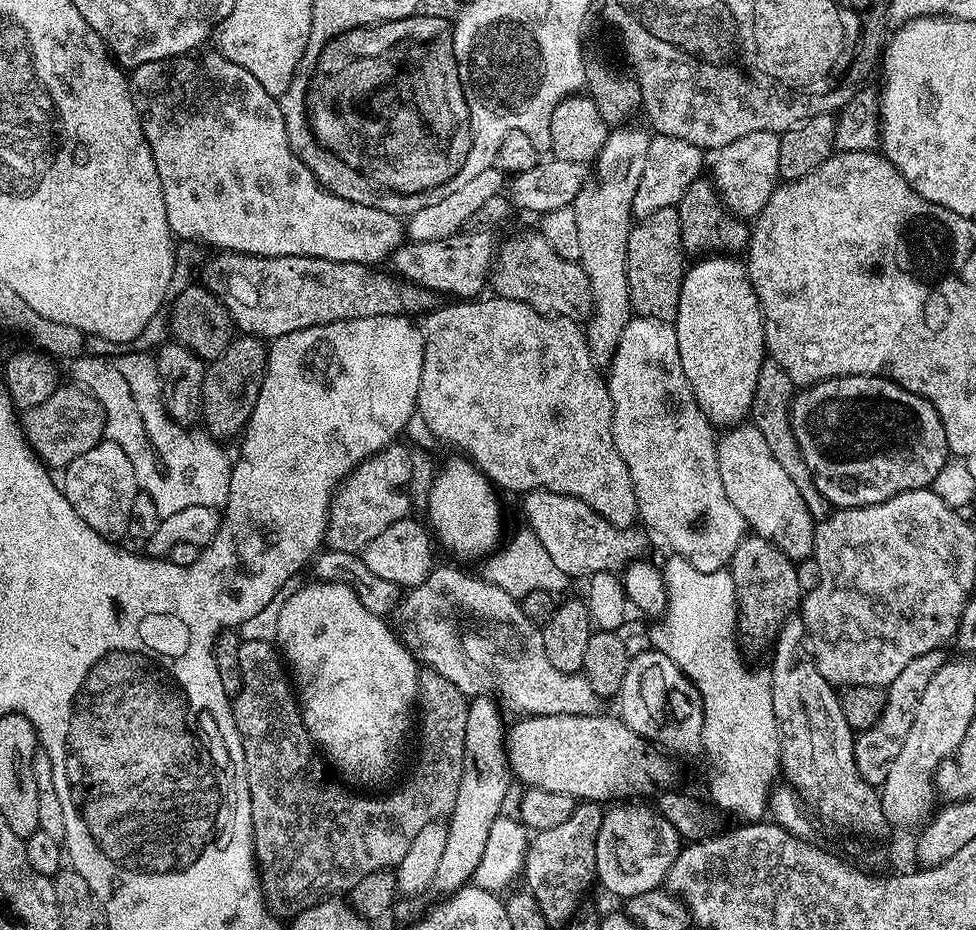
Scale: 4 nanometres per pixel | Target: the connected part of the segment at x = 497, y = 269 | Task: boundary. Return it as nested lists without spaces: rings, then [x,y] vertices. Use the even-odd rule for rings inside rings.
[[[520,234],[517,240],[508,240],[495,253],[490,264],[490,288],[497,297],[506,300],[517,300],[523,304],[529,304],[532,309],[541,314],[553,314],[557,312],[560,316],[568,316],[575,308],[585,307],[589,299],[588,281],[585,279],[583,269],[579,263],[571,260],[564,260],[544,241],[540,236],[536,241],[532,241],[527,234]]]

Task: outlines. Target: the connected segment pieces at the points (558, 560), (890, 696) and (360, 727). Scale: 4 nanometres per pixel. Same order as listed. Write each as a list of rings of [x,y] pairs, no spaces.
[[[537,488],[523,493],[522,500],[524,500],[524,516],[528,519],[527,527],[538,538],[538,542],[544,547],[546,554],[550,554],[550,558],[554,558],[554,566],[558,566],[558,570],[562,570],[565,574],[583,570],[584,544],[597,544],[598,547],[609,548],[612,552],[625,552],[628,558],[640,558],[645,555],[643,552],[648,540],[642,533],[635,532],[632,526],[621,530],[615,523],[602,518],[599,513],[576,496],[568,496],[564,492],[549,492],[546,488]]]
[[[940,650],[926,652],[908,662],[906,666],[902,666],[898,678],[894,678],[886,685],[884,707],[880,710],[879,718],[855,737],[853,756],[856,759],[856,768],[868,784],[879,785],[884,779],[885,769],[902,750],[912,729],[918,702],[924,699],[924,691],[930,678],[934,678],[936,671],[944,665],[946,656],[942,653]]]
[[[324,584],[300,588],[284,605],[279,605],[278,611],[278,648],[290,665],[294,680],[296,675],[294,688],[309,737],[324,747],[325,754],[350,779],[360,784],[386,783],[396,768],[408,723],[414,720],[418,664],[412,653],[395,631],[389,625],[387,628],[379,615],[368,612],[357,593],[344,584],[337,586],[336,600],[328,600],[328,588]]]

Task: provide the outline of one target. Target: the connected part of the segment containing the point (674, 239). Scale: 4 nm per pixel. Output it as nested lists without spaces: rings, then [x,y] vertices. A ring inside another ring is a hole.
[[[675,207],[659,208],[649,216],[639,217],[628,229],[626,282],[628,301],[637,317],[649,316],[655,320],[675,317],[686,271],[680,218],[681,213]]]

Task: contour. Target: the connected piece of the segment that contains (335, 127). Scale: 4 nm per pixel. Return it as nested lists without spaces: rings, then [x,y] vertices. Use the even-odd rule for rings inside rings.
[[[407,16],[405,20],[386,20],[380,23],[369,24],[368,27],[350,29],[342,32],[325,45],[316,59],[316,73],[312,81],[306,84],[306,103],[308,106],[308,123],[316,135],[316,141],[326,151],[341,160],[346,166],[358,170],[373,184],[394,192],[422,192],[428,188],[438,187],[440,183],[454,178],[458,170],[466,162],[467,152],[471,148],[471,122],[468,120],[468,107],[464,91],[458,78],[456,69],[456,55],[452,53],[452,38],[440,21],[432,17]]]

